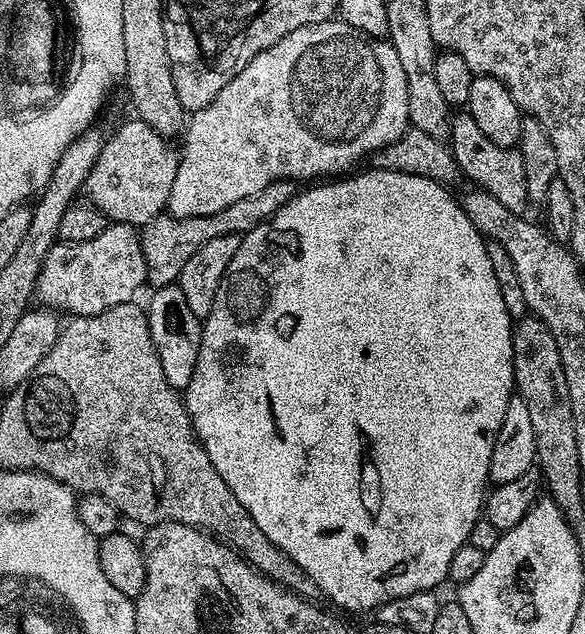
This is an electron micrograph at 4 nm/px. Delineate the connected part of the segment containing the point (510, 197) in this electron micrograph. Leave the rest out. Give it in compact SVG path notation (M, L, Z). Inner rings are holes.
M459 111L459 113L450 118L449 121L449 148L451 154L455 157L455 161L459 165L459 172L464 178L468 177L472 182L472 186L478 187L484 193L493 195L493 199L497 199L497 203L501 203L501 207L506 207L508 211L514 213L526 214L528 212L529 198L527 196L527 188L525 187L525 163L521 163L521 155L518 148L497 147L497 143L493 143L481 132L481 127L477 127L477 123L473 123L470 113Z

